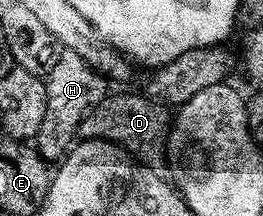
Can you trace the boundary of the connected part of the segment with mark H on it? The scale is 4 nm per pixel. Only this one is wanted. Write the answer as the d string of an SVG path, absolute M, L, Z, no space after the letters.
M63 50L54 60L50 74L45 76L44 82L46 85L46 108L44 109L44 121L40 121L40 129L36 136L36 150L47 161L61 161L66 158L79 138L80 121L84 121L86 114L101 99L106 98L108 79L101 71L92 67L88 61L84 61L84 57Z

